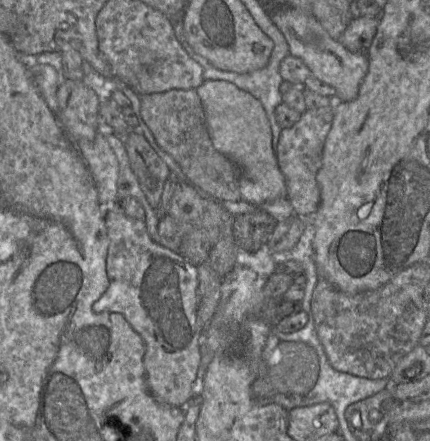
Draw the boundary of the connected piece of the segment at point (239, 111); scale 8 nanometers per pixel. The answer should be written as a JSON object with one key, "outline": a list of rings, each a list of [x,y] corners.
{"outline":[[[224,80],[204,81],[197,89],[214,148],[241,169],[239,190],[241,200],[255,206],[287,196],[282,174],[272,147],[272,132],[261,102],[249,92]]]}

